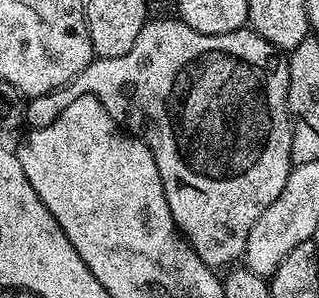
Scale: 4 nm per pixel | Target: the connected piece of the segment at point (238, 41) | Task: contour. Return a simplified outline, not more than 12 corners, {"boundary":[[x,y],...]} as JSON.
{"boundary":[[150,17],[28,99],[79,96],[151,148],[208,266],[283,192],[289,63],[252,29]]}

